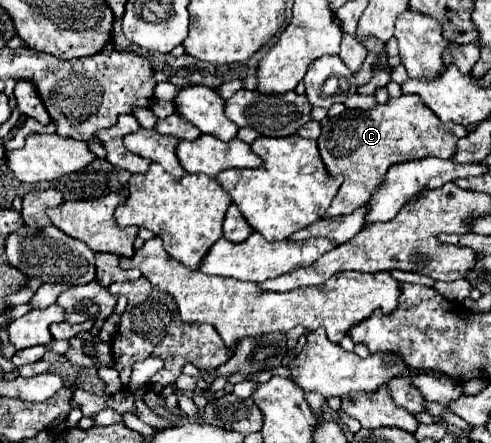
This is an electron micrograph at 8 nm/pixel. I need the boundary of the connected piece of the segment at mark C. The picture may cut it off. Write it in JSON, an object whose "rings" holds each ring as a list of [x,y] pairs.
{"rings":[[[400,95],[396,99],[390,97],[388,103],[376,103],[368,111],[348,109],[344,115],[330,119],[326,125],[322,125],[318,149],[326,169],[330,169],[330,173],[342,173],[344,183],[338,197],[326,211],[326,217],[350,215],[358,207],[366,205],[378,185],[382,185],[388,167],[396,163],[424,157],[452,159],[456,153],[456,141],[466,133],[468,131],[464,127],[440,121],[416,95]]]}

